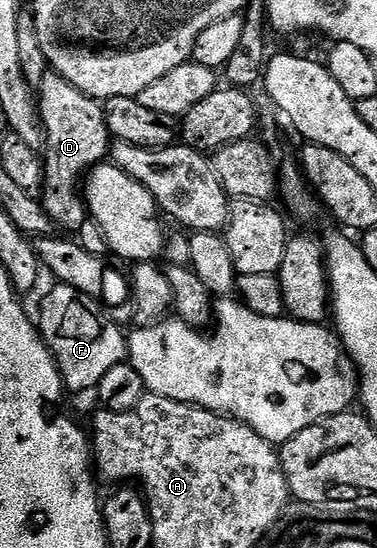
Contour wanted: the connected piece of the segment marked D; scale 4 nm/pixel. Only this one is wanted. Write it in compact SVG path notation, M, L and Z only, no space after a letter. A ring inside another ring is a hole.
M49 69L46 70L45 76L43 77L39 86L35 89L37 96L37 111L41 114L41 130L43 132L43 162L45 168L43 169L43 185L41 186L40 201L43 205L43 209L47 213L47 217L53 222L54 228L60 229L65 233L76 233L81 226L84 225L85 220L90 218L88 207L85 206L85 197L83 194L83 180L88 176L89 172L97 166L98 163L106 162L107 156L111 151L111 136L107 129L107 121L105 120L105 108L98 100L90 97L87 93L83 93L79 89L75 89L75 85L68 83L63 77L59 77L56 73Z

